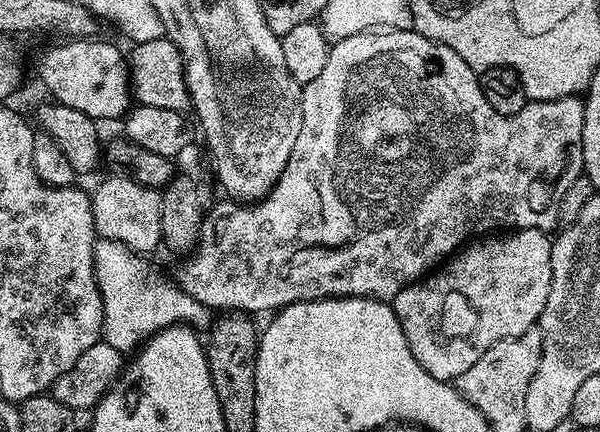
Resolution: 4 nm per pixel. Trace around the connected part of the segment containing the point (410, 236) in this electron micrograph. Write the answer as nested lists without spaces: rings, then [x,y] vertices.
[[[373,30],[363,32],[362,34],[354,34],[350,38],[342,38],[335,41],[328,49],[328,58],[326,66],[322,69],[322,74],[318,74],[318,78],[314,78],[314,82],[303,85],[302,88],[302,130],[298,130],[298,138],[294,142],[294,150],[290,150],[290,162],[286,162],[286,170],[282,170],[282,174],[278,178],[278,182],[268,191],[268,195],[262,200],[255,201],[251,205],[252,212],[232,212],[233,205],[216,204],[207,209],[204,221],[202,222],[202,230],[200,231],[200,241],[196,243],[196,247],[191,253],[183,257],[184,260],[176,268],[175,283],[186,294],[190,294],[190,298],[194,298],[198,302],[202,302],[202,306],[213,310],[231,310],[234,312],[242,312],[245,314],[253,314],[252,312],[268,312],[275,313],[277,310],[284,308],[287,304],[296,304],[300,300],[331,300],[337,296],[370,296],[374,300],[391,301],[392,297],[398,295],[407,284],[414,284],[417,280],[428,275],[441,262],[453,255],[465,242],[471,241],[473,238],[479,238],[485,234],[496,234],[501,230],[515,230],[518,228],[543,228],[552,230],[557,227],[560,218],[560,203],[562,202],[562,194],[566,194],[570,182],[574,182],[574,178],[578,178],[584,171],[584,159],[582,158],[582,122],[584,121],[584,101],[579,95],[567,96],[561,100],[533,100],[524,105],[522,110],[518,110],[518,114],[513,116],[503,116],[495,112],[484,100],[484,95],[480,93],[480,78],[477,72],[470,66],[466,66],[466,62],[462,62],[462,58],[458,58],[458,54],[454,54],[454,50],[450,50],[450,46],[434,42],[430,38],[426,38],[420,32],[415,30]]]

